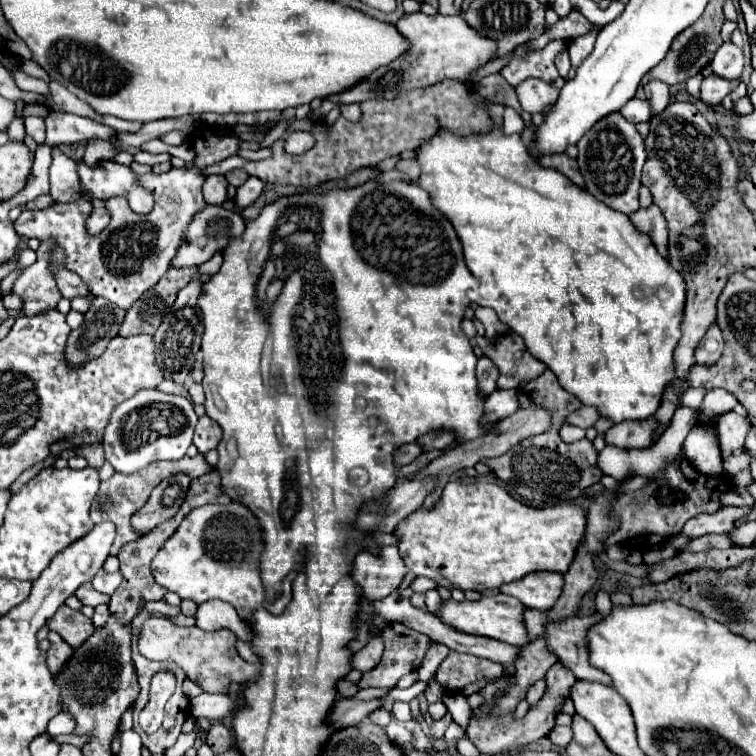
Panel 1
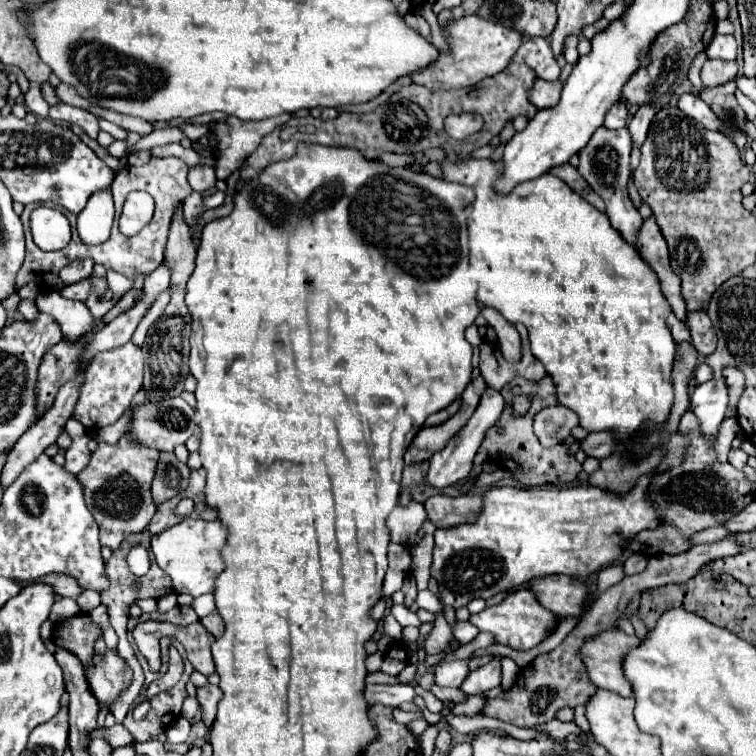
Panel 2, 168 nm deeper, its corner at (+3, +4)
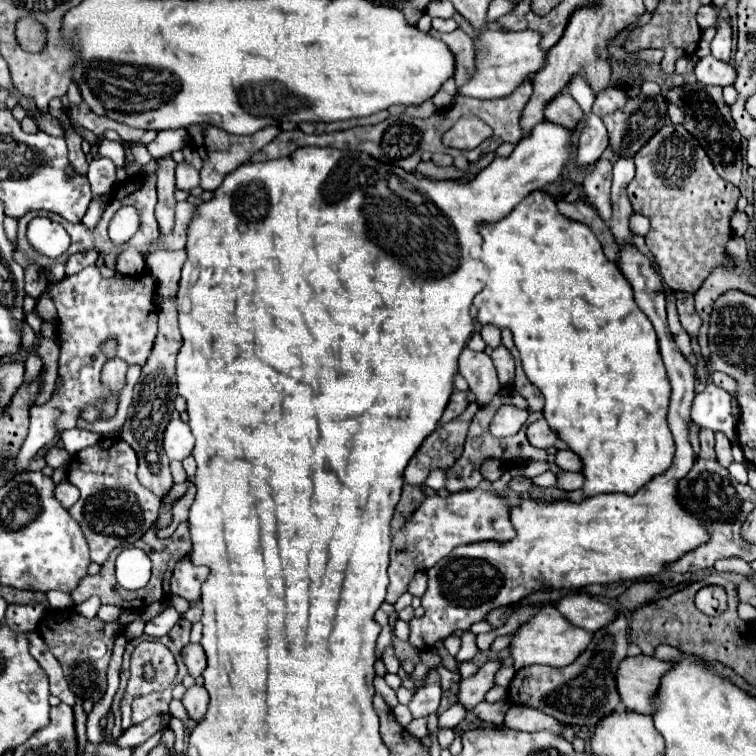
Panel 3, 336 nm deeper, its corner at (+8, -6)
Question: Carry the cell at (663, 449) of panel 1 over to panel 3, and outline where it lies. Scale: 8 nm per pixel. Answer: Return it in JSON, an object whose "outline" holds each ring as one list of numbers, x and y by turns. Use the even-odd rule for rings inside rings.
{"outline":[[562,472,558,476,558,488,562,490,576,490,576,488,582,488,584,486,584,474,582,472]]}

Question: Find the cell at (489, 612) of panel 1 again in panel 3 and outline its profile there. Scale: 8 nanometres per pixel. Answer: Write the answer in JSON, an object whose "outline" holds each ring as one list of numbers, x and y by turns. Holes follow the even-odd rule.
{"outline":[[546,604,540,606,538,612,526,620,524,624,520,624,514,632,512,632,512,642,510,642,510,656,514,660,514,668,520,670,524,666,530,664,550,664,550,666,566,666,572,660,576,660,576,656,580,652,584,652,584,646,588,646,588,640,592,638,590,632,572,626,568,620,562,618,562,614]]}

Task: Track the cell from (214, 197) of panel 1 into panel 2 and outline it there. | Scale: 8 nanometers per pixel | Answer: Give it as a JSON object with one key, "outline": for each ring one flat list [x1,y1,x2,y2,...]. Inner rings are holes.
{"outline":[[193,166,189,168,189,184,193,190,197,192,207,192,207,190,213,190,215,188,215,170,213,166]]}

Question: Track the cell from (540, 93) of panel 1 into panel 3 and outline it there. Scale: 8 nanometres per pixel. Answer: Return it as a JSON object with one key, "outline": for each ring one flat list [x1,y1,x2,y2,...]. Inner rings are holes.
{"outline":[[560,92,546,104,544,118,548,122,556,122,556,124,570,124,574,120,574,128,576,128,578,122,584,118,584,112,580,110,580,106,576,104,576,100,570,94]]}

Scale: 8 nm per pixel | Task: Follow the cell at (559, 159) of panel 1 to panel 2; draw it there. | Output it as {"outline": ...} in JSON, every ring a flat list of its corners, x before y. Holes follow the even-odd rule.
{"outline":[[561,164,561,166,555,166,555,168,551,170,551,174,557,176,557,178,561,178,571,190,575,190,581,198,585,198,589,204,593,204,599,212,605,214,605,204,601,202,601,198,599,198,597,194,593,194,593,190,591,190,589,184,581,178,581,174,577,172,577,168,573,168,571,164]]}

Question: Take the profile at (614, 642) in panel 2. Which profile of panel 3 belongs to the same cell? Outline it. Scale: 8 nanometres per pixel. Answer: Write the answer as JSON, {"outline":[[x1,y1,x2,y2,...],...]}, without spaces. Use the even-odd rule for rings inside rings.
{"outline":[[626,656,616,670,616,690,624,706,638,714,652,714,650,698,668,668,668,662,654,656]]}

